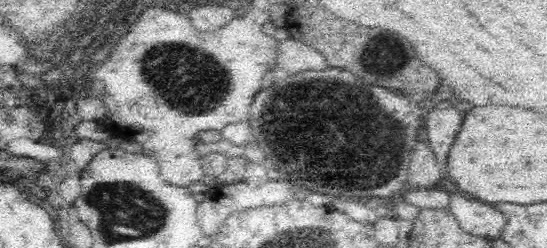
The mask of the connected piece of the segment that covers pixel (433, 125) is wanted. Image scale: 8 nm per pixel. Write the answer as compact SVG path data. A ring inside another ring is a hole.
M458 109L427 110L425 128L428 134L428 147L434 153L442 173L447 173L447 161L456 133L464 122L464 113Z

